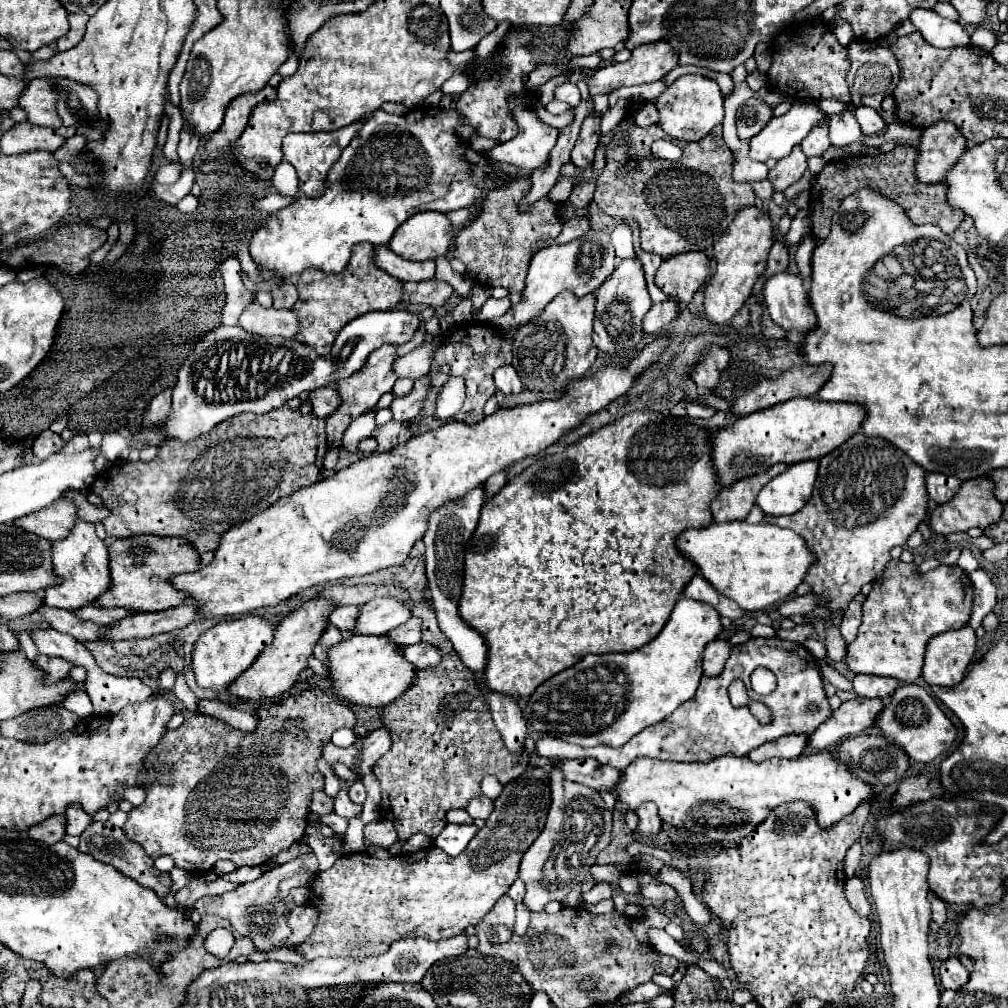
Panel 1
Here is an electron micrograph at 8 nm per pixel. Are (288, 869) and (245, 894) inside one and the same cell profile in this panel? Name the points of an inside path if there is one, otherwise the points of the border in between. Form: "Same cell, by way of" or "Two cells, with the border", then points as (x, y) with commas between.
Same cell, by way of (259, 885)

